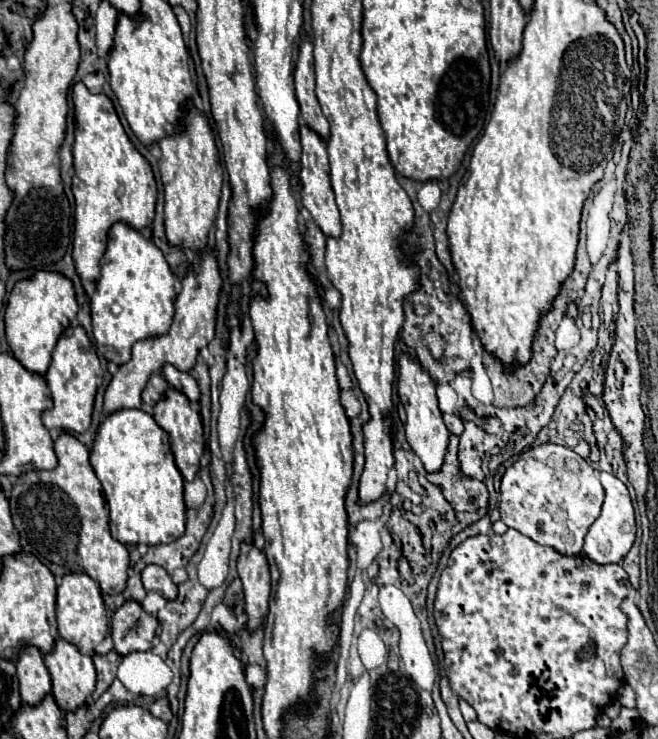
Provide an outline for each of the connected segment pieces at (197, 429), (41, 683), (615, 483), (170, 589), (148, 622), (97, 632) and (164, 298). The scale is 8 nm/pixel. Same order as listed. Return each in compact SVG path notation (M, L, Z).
M169 388L169 390L165 392L163 400L159 400L159 402L155 404L153 418L155 418L155 422L157 422L157 424L167 432L167 436L169 436L177 470L181 472L181 476L183 476L185 480L193 480L193 478L197 476L197 472L199 472L199 458L201 458L203 448L205 448L203 424L201 424L199 414L189 406L189 400L187 400L187 396L183 396L183 392L179 392L179 390L175 390L175 388Z
M35 646L19 652L17 676L21 684L21 700L27 706L37 706L51 692L51 676L45 668L43 654Z
M599 472L599 480L605 488L605 502L601 508L599 518L591 524L591 528L585 534L585 544L583 544L583 552L587 558L591 558L597 564L617 564L625 558L625 554L629 552L629 548L633 546L635 540L635 510L631 504L631 496L627 486L613 474L609 472Z
M147 566L141 574L145 590L147 592L157 592L161 596L165 596L165 600L175 600L177 598L177 586L173 584L171 576L161 568L161 566Z
M125 602L111 620L113 650L119 656L127 656L137 650L149 650L151 640L159 630L159 620L149 616L141 604Z
M65 574L57 588L57 630L59 636L71 644L75 644L81 654L93 654L93 648L103 642L109 634L107 610L103 604L99 584L87 574Z
M115 224L109 230L107 250L101 258L101 278L91 298L97 354L121 366L131 358L131 346L137 340L165 334L175 314L173 284L175 276L161 250L127 224Z

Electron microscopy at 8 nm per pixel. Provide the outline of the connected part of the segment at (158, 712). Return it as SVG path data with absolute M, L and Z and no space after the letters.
M159 698L159 700L155 700L155 702L151 704L149 710L151 710L153 716L157 716L157 718L161 718L161 720L165 720L165 722L169 722L169 720L173 718L171 708L169 708L169 700L167 700L167 698Z

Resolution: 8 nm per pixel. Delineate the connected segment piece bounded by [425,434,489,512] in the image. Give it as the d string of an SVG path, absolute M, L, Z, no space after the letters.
M451 434L449 448L447 448L447 460L443 468L437 474L425 474L425 476L431 484L435 484L443 492L443 496L455 510L475 512L489 504L489 494L483 482L475 478L467 478L459 472L457 448L459 448L459 438Z

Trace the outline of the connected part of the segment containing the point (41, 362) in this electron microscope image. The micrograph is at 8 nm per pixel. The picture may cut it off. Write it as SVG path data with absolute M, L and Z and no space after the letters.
M43 270L29 280L17 282L5 308L7 342L11 346L13 356L19 360L19 364L23 364L25 370L45 376L51 362L51 352L59 336L67 326L71 326L75 316L77 316L77 300L69 278L57 272Z

